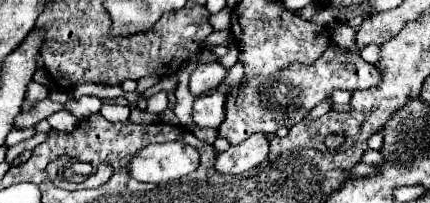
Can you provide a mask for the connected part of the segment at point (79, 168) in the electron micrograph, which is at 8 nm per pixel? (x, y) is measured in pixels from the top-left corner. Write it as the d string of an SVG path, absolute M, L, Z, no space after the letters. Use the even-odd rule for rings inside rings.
M74 163L72 167L68 167L64 171L64 177L69 178L75 175L89 176L92 174L93 168L90 163Z

